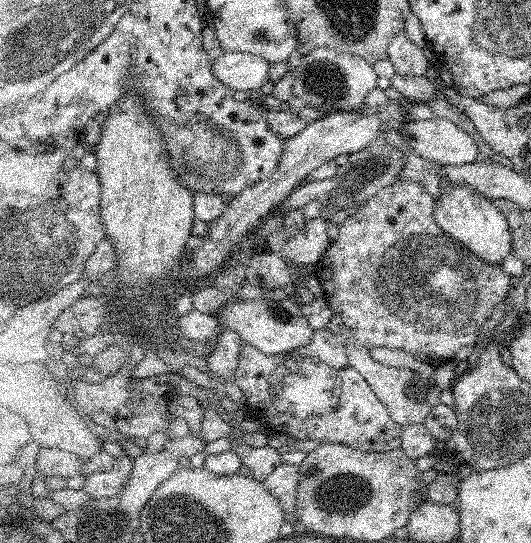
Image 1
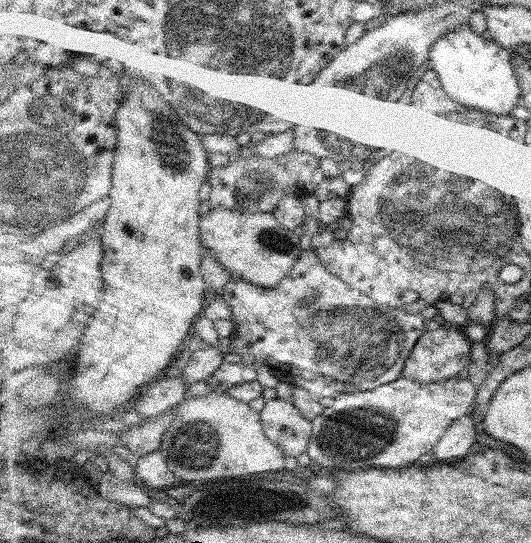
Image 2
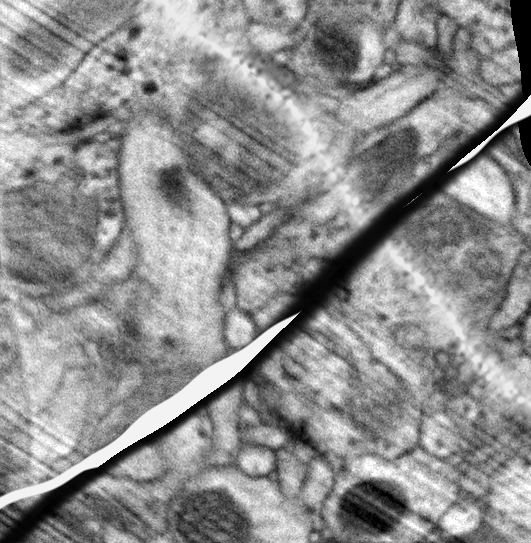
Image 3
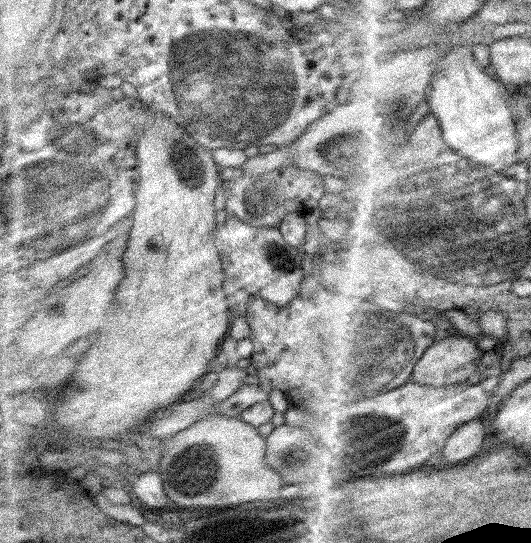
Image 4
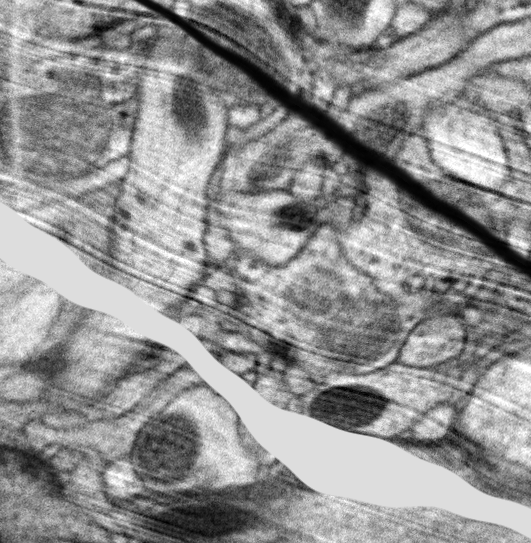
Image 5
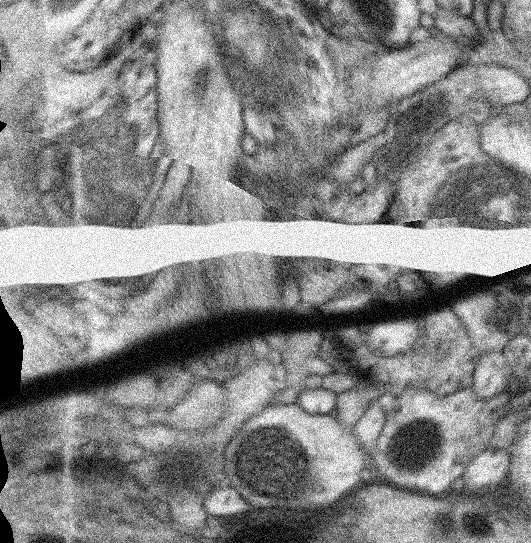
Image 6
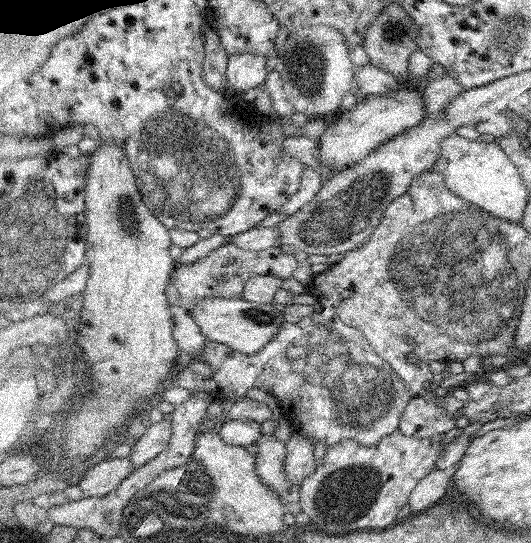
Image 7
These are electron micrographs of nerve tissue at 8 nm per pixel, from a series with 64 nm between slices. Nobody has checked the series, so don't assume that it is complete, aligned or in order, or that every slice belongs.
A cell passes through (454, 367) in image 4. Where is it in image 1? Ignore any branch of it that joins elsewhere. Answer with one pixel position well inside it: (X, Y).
(395, 279)

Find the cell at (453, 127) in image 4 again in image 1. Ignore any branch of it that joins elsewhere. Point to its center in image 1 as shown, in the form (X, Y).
(474, 220)

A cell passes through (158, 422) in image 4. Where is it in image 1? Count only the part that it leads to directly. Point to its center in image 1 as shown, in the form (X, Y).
(101, 486)

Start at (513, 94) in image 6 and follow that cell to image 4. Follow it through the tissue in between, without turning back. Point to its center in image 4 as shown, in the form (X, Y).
(519, 60)

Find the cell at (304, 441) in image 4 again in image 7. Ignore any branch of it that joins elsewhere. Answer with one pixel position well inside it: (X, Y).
(272, 452)

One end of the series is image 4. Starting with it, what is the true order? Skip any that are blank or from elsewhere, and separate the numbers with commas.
4, 2, 5, 7, 3, 6, 1

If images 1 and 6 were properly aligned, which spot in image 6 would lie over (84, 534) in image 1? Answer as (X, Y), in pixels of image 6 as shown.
(162, 479)

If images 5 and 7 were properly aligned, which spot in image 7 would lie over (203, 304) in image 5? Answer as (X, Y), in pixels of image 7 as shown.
(175, 406)

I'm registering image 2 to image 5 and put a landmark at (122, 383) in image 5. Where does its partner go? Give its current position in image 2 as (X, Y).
(142, 389)

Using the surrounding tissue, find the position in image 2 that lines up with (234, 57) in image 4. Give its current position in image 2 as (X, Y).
(231, 18)

